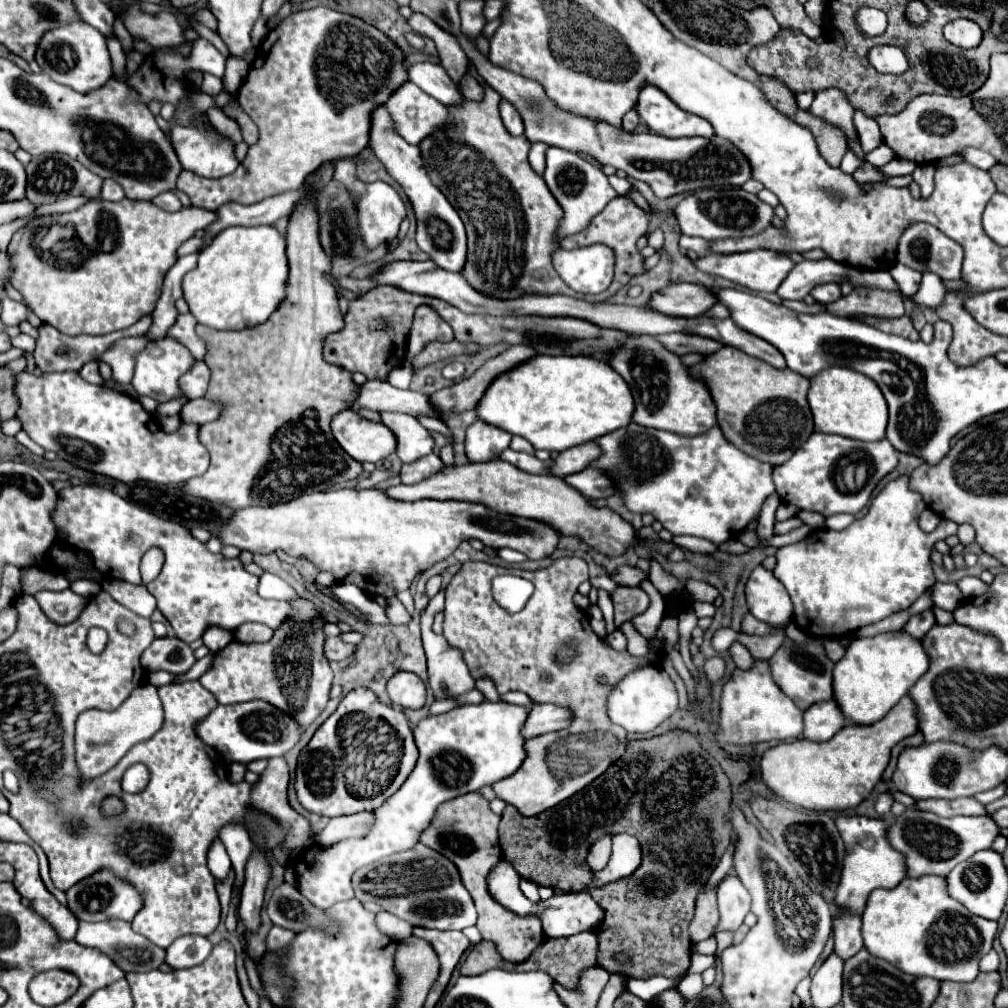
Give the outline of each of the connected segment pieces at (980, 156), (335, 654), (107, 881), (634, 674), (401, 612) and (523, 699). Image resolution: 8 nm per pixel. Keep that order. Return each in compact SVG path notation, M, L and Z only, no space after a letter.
M976 148L960 150L960 154L964 156L964 160L966 160L966 162L970 162L970 164L974 164L974 166L982 168L982 170L990 170L992 166L996 166L996 164L998 164L998 160L996 160L992 154L982 152L982 150L976 150Z
M326 638L324 642L324 656L328 660L344 660L350 654L354 654L354 646L352 644L344 644L340 638Z
M104 870L74 884L70 890L66 890L66 898L68 898L68 908L72 910L72 914L78 920L88 920L88 922L104 922L104 920L130 922L136 916L136 912L142 908L142 900L138 892L128 882L122 882L114 874Z
M657 665L642 666L624 676L608 694L608 718L630 734L646 734L660 726L674 714L679 698L674 682L663 668Z
M398 598L388 600L388 608L386 608L392 624L406 624L408 620L412 620L412 616L406 612L406 608L400 604Z
M508 692L508 694L502 696L502 700L510 702L510 704L518 704L518 706L530 706L532 704L530 696L524 694L524 692Z

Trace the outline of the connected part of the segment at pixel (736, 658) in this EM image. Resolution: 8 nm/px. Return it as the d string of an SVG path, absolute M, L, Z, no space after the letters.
M738 640L732 642L728 654L730 654L732 662L734 662L738 668L742 668L742 670L746 670L746 668L752 666L752 654L750 654L750 650L748 650L742 642L738 642Z

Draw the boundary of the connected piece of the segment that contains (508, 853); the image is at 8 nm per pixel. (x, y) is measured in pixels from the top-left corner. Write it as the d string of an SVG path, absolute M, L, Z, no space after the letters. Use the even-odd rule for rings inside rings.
M672 730L648 740L628 742L624 756L616 760L602 776L598 776L576 796L560 802L558 806L538 816L526 818L514 806L506 806L502 812L498 836L504 858L516 868L520 876L532 878L538 886L558 888L562 892L580 892L580 888L588 888L588 884L592 884L592 870L586 864L586 856L592 842L600 840L606 834L612 836L620 832L636 836L644 850L642 866L632 876L616 880L614 884L606 884L604 890L592 888L594 900L600 904L600 908L606 910L606 920L596 928L598 966L626 980L650 976L666 976L676 980L684 976L690 968L692 942L688 938L688 924L694 916L696 896L730 844L726 826L728 810L730 782L718 760L712 758L690 732ZM674 924L682 926L680 940L672 936ZM620 950L630 954L632 964L624 966L612 960L612 954Z

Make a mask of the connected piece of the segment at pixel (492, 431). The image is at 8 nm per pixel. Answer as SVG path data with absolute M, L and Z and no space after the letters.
M476 420L466 430L466 456L470 462L488 462L498 458L510 446L510 440L508 432Z

